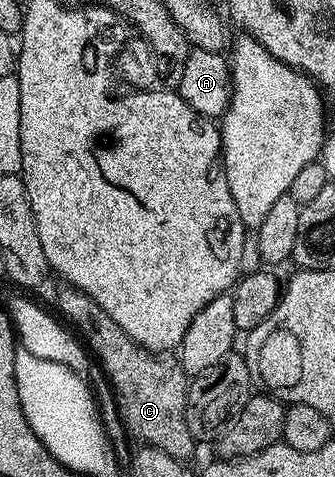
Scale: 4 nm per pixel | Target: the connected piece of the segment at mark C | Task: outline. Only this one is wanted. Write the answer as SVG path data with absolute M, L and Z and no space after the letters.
M63 286L59 292L59 312L58 315L72 329L77 330L78 335L85 341L90 355L96 361L99 359L99 364L103 367L108 382L111 383L111 392L115 395L115 408L119 411L124 426L146 447L156 448L173 458L186 461L187 455L197 447L197 441L191 436L186 425L185 408L189 376L184 372L178 359L171 354L150 352L142 344L133 342L133 338L129 338L129 334L125 334L125 330L121 330L121 326L117 326L117 322L113 322L113 318L109 318L105 310L101 310L101 306L97 306L97 302L93 302L89 294L85 294L79 288Z

